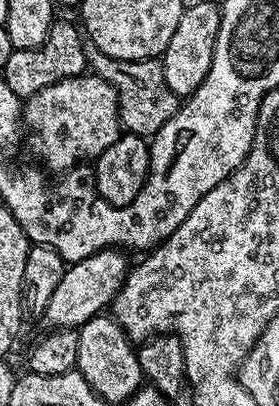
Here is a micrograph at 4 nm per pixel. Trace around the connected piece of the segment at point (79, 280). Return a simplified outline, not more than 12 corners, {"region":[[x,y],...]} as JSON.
{"region":[[122,250],[70,264],[48,328],[77,329],[110,308],[127,280]]}

